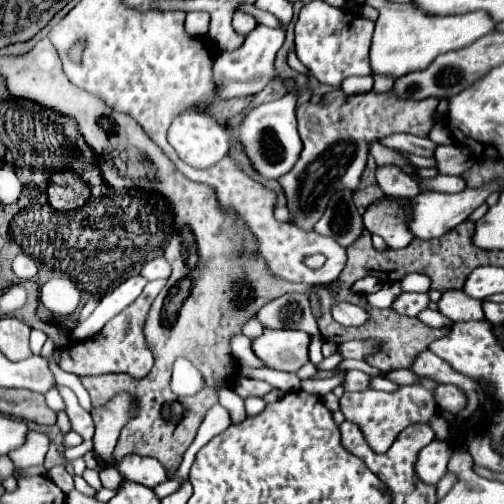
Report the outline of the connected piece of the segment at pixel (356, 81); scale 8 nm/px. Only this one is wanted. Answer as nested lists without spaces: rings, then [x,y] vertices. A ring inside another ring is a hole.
[[[348,77],[342,83],[342,91],[346,91],[346,95],[366,93],[370,89],[372,89],[372,77]]]

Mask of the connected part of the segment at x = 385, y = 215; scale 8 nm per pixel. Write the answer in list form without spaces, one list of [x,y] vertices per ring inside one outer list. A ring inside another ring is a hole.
[[[404,199],[380,201],[366,209],[364,227],[386,239],[390,247],[406,247],[414,235],[408,229],[410,205]]]

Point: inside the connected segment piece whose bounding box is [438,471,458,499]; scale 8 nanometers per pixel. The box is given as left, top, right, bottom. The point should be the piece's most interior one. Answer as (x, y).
(447, 482)

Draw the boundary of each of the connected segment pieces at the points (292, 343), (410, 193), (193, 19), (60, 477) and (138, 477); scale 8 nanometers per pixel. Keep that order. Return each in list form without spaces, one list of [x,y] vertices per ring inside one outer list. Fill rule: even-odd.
[[[264,329],[264,335],[252,341],[256,355],[274,369],[280,371],[298,371],[304,363],[308,363],[308,345],[310,335],[304,331],[288,331],[288,329]]]
[[[378,167],[376,179],[388,197],[414,197],[424,193],[420,183],[404,175],[398,167]]]
[[[192,11],[186,17],[186,31],[190,37],[202,37],[208,35],[210,15],[206,11]]]
[[[56,465],[52,471],[48,471],[48,477],[64,491],[64,493],[70,493],[74,489],[74,479],[72,475],[66,471],[64,465]]]
[[[128,455],[120,463],[120,473],[124,473],[128,481],[142,483],[142,485],[146,485],[150,489],[164,483],[164,481],[168,481],[166,467],[162,467],[162,463],[158,459],[152,459],[152,457]]]

